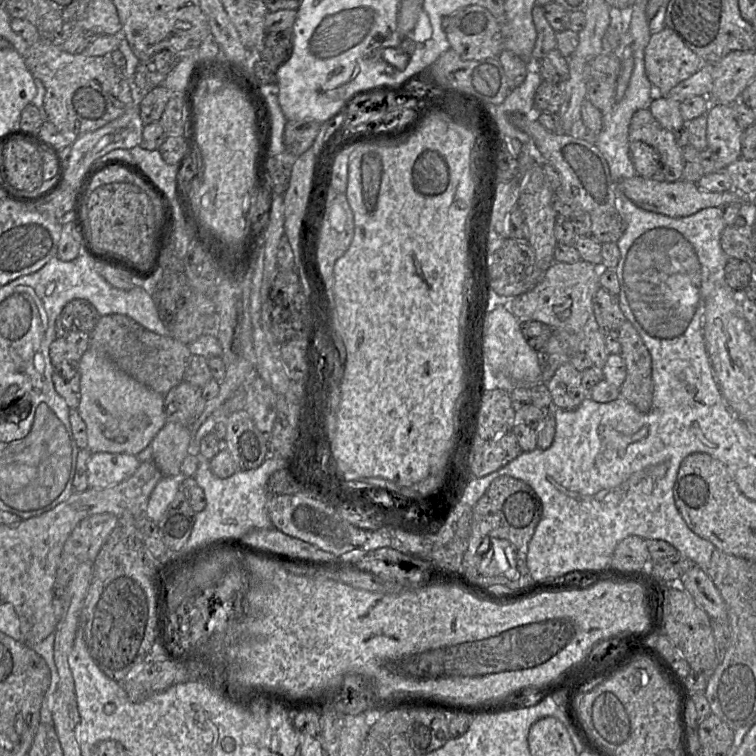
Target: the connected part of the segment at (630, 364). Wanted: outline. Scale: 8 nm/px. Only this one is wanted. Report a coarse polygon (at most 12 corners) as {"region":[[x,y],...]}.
{"region":[[627,320],[617,330],[626,366],[620,396],[652,408],[650,353]]}

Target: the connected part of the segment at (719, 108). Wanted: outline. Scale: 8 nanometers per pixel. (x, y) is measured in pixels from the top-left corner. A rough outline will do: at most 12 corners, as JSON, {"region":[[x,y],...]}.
{"region":[[711,103],[707,147],[725,165],[741,157],[732,104]]}

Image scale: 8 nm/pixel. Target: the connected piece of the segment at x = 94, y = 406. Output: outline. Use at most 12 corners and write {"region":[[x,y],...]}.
{"region":[[101,349],[79,360],[93,453],[136,456],[167,423],[164,396]]}

